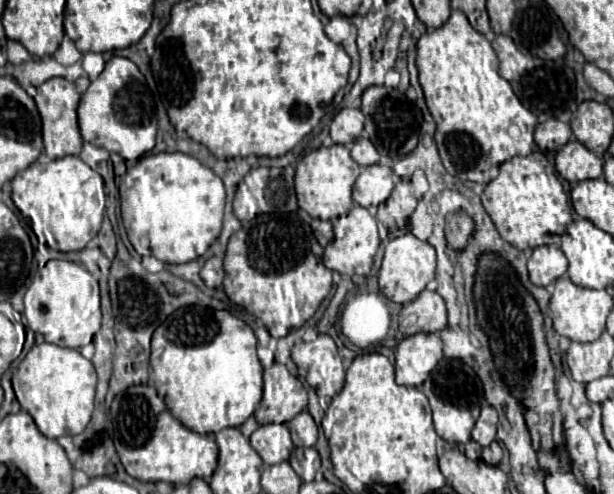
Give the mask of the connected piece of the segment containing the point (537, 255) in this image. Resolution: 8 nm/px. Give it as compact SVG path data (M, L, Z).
M538 246L530 254L527 269L530 282L536 286L548 286L566 272L568 260L558 246Z

